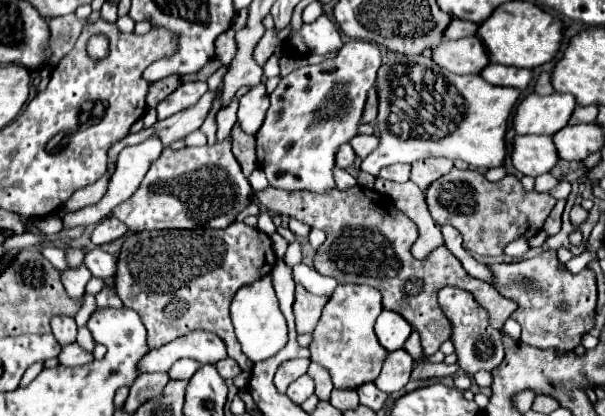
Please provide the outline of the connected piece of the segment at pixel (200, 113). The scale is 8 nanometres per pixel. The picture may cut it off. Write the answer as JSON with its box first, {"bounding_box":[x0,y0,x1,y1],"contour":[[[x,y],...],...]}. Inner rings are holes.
{"bounding_box":[108,92,216,176],"contour":[[[206,92],[202,96],[202,100],[198,100],[198,104],[166,118],[166,120],[158,120],[154,126],[146,128],[146,130],[140,130],[138,134],[128,134],[124,140],[116,142],[110,150],[108,150],[108,176],[114,174],[116,170],[116,158],[118,154],[126,148],[126,146],[134,146],[134,144],[140,144],[144,140],[148,140],[150,136],[158,136],[162,140],[164,146],[168,146],[170,142],[174,140],[180,140],[184,136],[188,136],[190,132],[198,130],[206,118],[206,114],[210,112],[210,106],[212,106],[212,100],[216,98],[216,92]]]}

